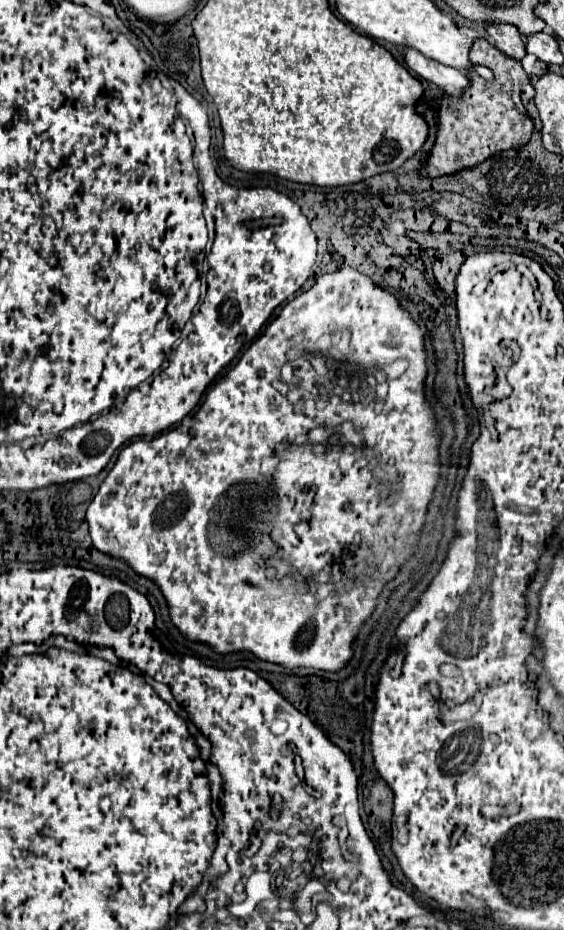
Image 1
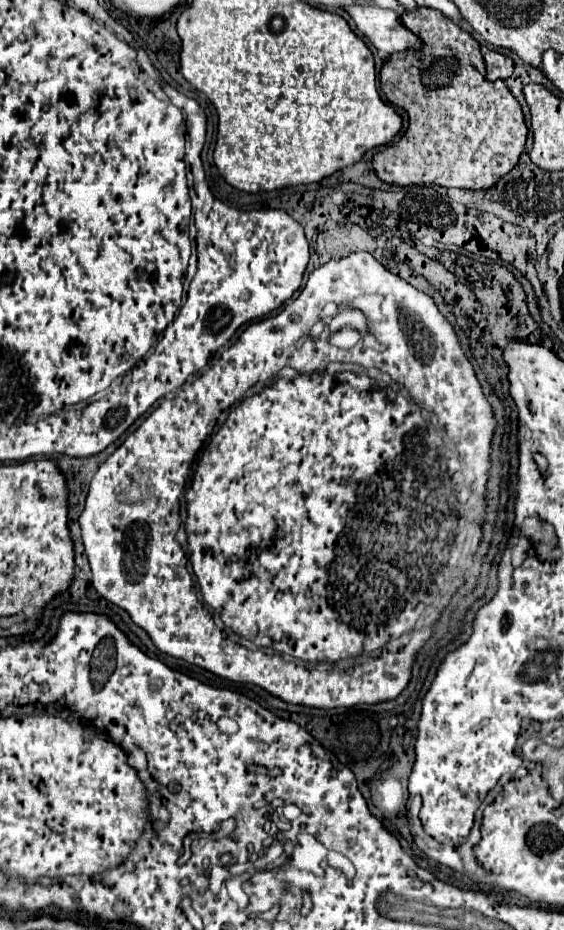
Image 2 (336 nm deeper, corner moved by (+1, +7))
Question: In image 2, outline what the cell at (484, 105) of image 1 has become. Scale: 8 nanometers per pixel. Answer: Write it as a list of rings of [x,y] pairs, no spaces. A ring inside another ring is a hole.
[[[427,7],[405,11],[405,15],[399,19],[423,41],[423,49],[391,53],[381,67],[381,89],[389,103],[401,107],[409,115],[409,127],[397,143],[391,143],[373,155],[373,171],[383,183],[399,187],[441,185],[471,191],[495,187],[497,181],[505,177],[513,165],[517,165],[525,147],[527,127],[521,105],[515,101],[503,81],[489,83],[485,79],[485,63],[479,43],[451,19],[445,19],[439,11]]]

